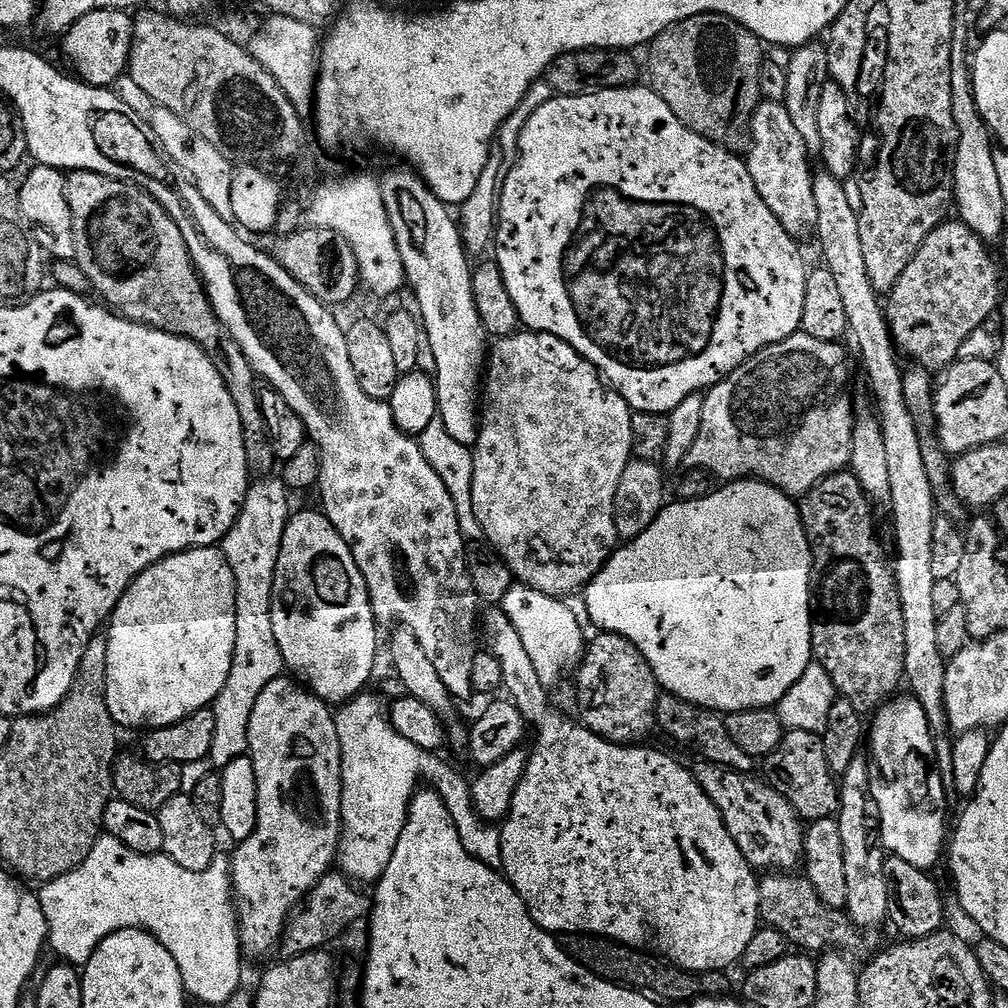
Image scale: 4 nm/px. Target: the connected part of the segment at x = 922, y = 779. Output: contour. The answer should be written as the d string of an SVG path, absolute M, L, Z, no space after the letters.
M914 698L908 700L893 699L891 702L885 703L883 707L875 713L876 721L871 721L870 731L866 736L866 759L868 762L868 790L870 793L871 803L874 805L874 812L880 815L880 840L884 843L883 851L891 854L895 859L906 862L911 868L919 868L921 870L932 870L936 863L941 863L942 857L946 852L946 832L944 836L944 792L946 785L942 782L939 772L934 770L936 763L936 742L932 734L932 727L928 724L926 718L926 710L922 710L922 706Z

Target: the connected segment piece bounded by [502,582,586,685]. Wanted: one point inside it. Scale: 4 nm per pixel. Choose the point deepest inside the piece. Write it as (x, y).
(554, 639)

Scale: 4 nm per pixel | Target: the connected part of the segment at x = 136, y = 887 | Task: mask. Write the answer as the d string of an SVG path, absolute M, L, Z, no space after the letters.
M107 834L90 850L88 857L70 874L39 889L40 905L48 923L47 943L61 956L61 961L72 966L83 966L94 954L96 947L116 932L139 928L148 932L174 958L182 974L185 993L193 1001L223 1006L231 996L241 991L240 984L240 929L238 912L234 907L232 869L229 857L217 855L205 872L182 870L166 855L139 856Z

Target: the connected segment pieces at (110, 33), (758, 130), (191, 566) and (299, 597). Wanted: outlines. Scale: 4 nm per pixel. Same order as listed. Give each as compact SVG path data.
M108 10L88 14L75 24L69 32L65 32L62 37L64 43L64 56L72 63L72 68L77 72L75 75L87 87L111 89L117 83L117 80L125 75L128 67L128 55L132 49L132 26L134 20L127 11Z
M761 103L752 115L750 125L750 144L752 149L748 152L748 176L752 179L752 184L756 187L755 195L763 202L765 207L772 212L773 221L788 233L789 237L804 236L811 233L818 222L818 206L814 202L814 192L812 190L813 171L808 170L810 157L807 147L803 144L802 137L794 130L790 115L788 115L783 103L768 104Z
M216 546L189 548L150 565L116 603L106 639L106 706L121 729L170 728L215 705L226 678L230 678L236 641L236 583L223 551Z
M320 510L315 512L300 512L289 519L284 537L282 538L282 550L278 554L278 566L276 567L276 577L274 578L274 590L272 591L272 621L274 622L274 638L278 638L278 650L284 659L285 669L293 677L299 678L306 685L307 691L317 696L320 700L327 702L329 705L337 706L345 700L351 701L353 697L363 693L369 686L368 679L372 676L372 671L376 668L376 628L378 621L372 613L372 604L368 601L368 594L364 587L364 579L358 570L358 566L348 554L348 548L344 544L344 539L336 535L332 529L332 524Z

